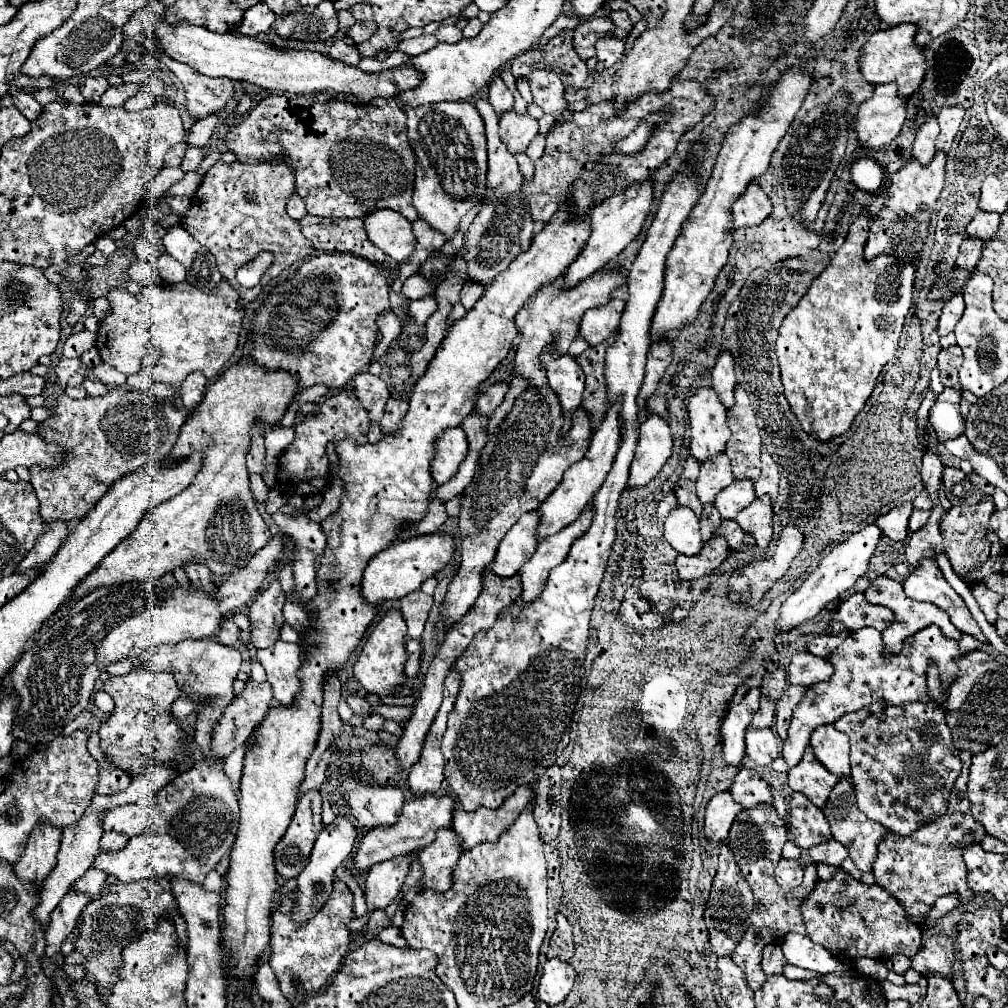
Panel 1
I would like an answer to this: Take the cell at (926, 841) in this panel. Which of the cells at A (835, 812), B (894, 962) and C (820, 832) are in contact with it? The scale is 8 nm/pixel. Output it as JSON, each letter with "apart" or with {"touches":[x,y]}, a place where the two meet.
{"A":{"touches":[876,850]},"B":"apart","C":"apart"}

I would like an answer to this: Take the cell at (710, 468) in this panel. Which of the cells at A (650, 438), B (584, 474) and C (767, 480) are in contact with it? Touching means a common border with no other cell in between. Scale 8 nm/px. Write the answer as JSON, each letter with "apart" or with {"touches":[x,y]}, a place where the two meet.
{"A":"apart","B":"apart","C":"apart"}

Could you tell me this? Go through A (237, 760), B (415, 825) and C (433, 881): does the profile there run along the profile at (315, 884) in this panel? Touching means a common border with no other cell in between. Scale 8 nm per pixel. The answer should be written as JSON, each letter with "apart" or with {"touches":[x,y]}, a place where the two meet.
{"A":"apart","B":{"touches":[354,849]},"C":"apart"}

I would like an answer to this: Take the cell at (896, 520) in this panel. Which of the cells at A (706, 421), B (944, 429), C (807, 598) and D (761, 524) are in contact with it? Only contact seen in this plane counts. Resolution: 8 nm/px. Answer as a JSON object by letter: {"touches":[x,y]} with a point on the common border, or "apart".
{"A":"apart","B":"apart","C":{"touches":[879,528]},"D":"apart"}

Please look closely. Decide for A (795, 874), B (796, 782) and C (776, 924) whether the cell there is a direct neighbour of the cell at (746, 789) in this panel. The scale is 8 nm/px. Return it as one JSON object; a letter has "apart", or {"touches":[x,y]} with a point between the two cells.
{"A":"apart","B":"apart","C":{"touches":[758,805]}}

